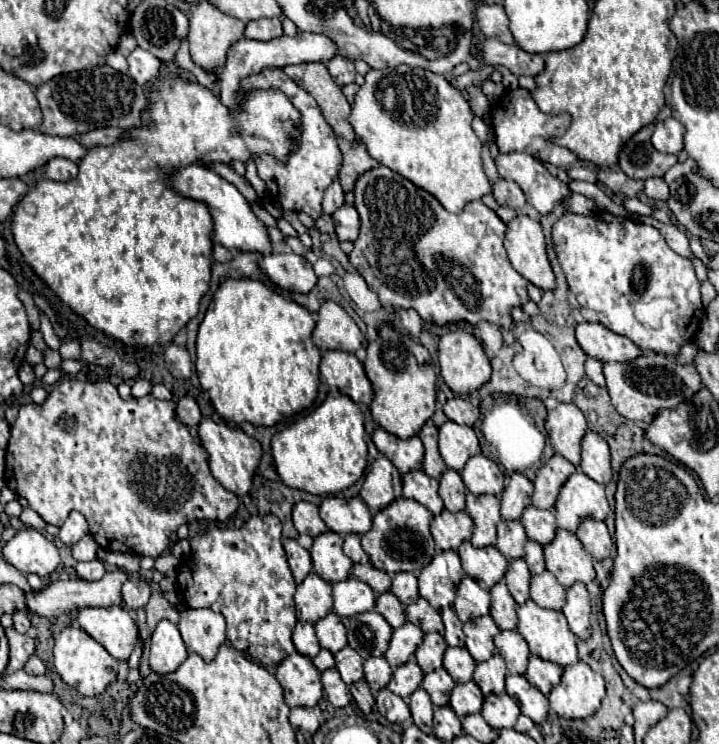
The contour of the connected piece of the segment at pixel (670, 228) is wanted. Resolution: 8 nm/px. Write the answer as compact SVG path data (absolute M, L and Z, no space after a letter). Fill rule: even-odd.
M637 217L637 221L647 223L647 225L653 225L653 227L665 237L667 245L669 245L675 253L679 253L679 255L683 255L683 257L687 257L687 259L691 259L691 261L695 259L695 255L693 255L693 251L691 251L691 247L689 247L687 235L685 235L677 225L661 223L661 221L653 219L653 217Z

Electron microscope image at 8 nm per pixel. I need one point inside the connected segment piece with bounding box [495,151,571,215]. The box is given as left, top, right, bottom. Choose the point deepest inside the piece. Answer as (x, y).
(543, 191)

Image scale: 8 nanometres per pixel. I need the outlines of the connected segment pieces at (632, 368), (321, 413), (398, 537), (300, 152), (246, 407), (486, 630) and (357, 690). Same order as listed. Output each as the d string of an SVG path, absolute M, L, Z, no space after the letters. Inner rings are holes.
M645 353L629 363L605 363L603 371L615 409L625 419L645 425L649 425L651 419L659 415L659 411L685 403L703 387L695 365L677 365L675 361L669 361L667 355L659 353Z
M329 391L319 407L271 437L271 453L275 471L287 487L315 495L339 493L353 485L367 467L363 413L341 391Z
M399 497L381 511L373 513L371 529L361 535L363 551L369 555L373 567L387 571L387 575L391 577L399 571L409 571L409 573L421 571L435 555L435 543L429 533L431 519L433 513L429 509L407 497Z
M267 69L267 71L261 71L259 75L249 75L247 79L243 79L239 91L251 91L251 89L269 91L271 87L275 87L277 91L283 91L283 95L287 95L291 105L301 113L301 121L299 121L301 135L299 135L299 145L287 155L285 163L277 161L273 155L255 155L253 161L257 165L257 173L265 181L269 197L275 203L279 203L287 211L303 211L309 217L317 219L321 215L323 193L337 177L337 171L341 165L341 151L337 147L335 133L323 119L317 101L307 91L303 91L303 87L299 87L293 79L289 79L281 69Z
M223 279L223 283L219 285L219 289L215 291L213 295L213 303L209 305L207 313L205 313L205 319L201 321L199 325L199 335L197 335L197 361L195 361L195 367L197 367L197 373L199 373L199 383L201 387L209 393L211 397L211 403L213 407L217 409L217 413L227 419L227 421L235 421L235 423L241 423L241 421L247 421L255 427L263 425L263 427L273 427L275 423L291 417L293 413L299 413L301 409L309 407L315 397L317 397L317 385L319 385L319 361L321 361L321 351L313 345L311 341L311 331L315 327L315 321L313 321L313 315L297 305L295 301L291 299L285 299L283 295L275 293L273 289L269 289L267 285L263 285L259 279Z
M489 615L467 621L463 625L463 633L465 633L465 647L469 649L475 661L487 661L493 655L495 651L493 635L499 633L499 627Z
M365 679L355 681L349 689L351 689L351 695L353 695L353 699L355 699L357 707L359 707L365 715L367 715L367 713L371 713L373 705L375 705L375 697L373 697L373 693L369 691L367 681L365 681Z

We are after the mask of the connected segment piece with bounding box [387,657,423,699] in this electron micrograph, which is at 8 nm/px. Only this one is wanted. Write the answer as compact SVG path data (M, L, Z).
M411 657L407 663L399 665L399 667L393 671L393 677L391 677L391 681L389 681L387 687L389 687L395 695L407 699L407 697L419 687L421 679L423 679L423 671L419 669L415 657Z

